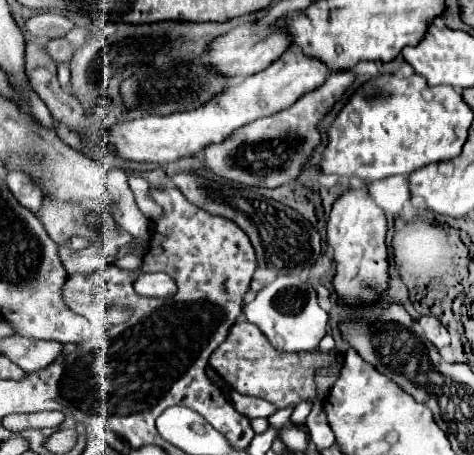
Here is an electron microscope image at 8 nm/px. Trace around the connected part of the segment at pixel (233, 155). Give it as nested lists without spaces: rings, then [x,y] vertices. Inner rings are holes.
[[[336,71],[326,79],[324,85],[300,97],[292,107],[234,131],[222,143],[208,145],[204,149],[206,167],[220,177],[252,187],[274,189],[284,183],[290,183],[298,177],[302,163],[312,155],[314,147],[320,143],[320,135],[316,131],[320,119],[332,109],[332,105],[342,97],[342,93],[352,85],[352,81],[352,71]]]

